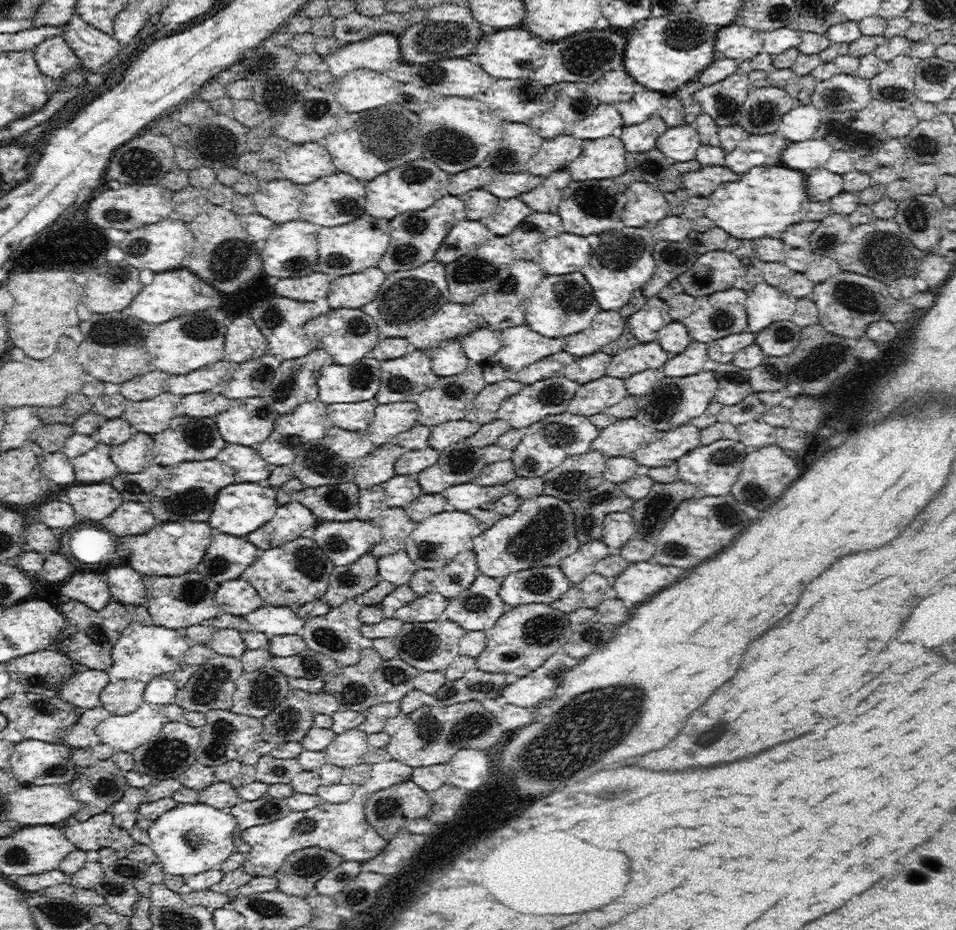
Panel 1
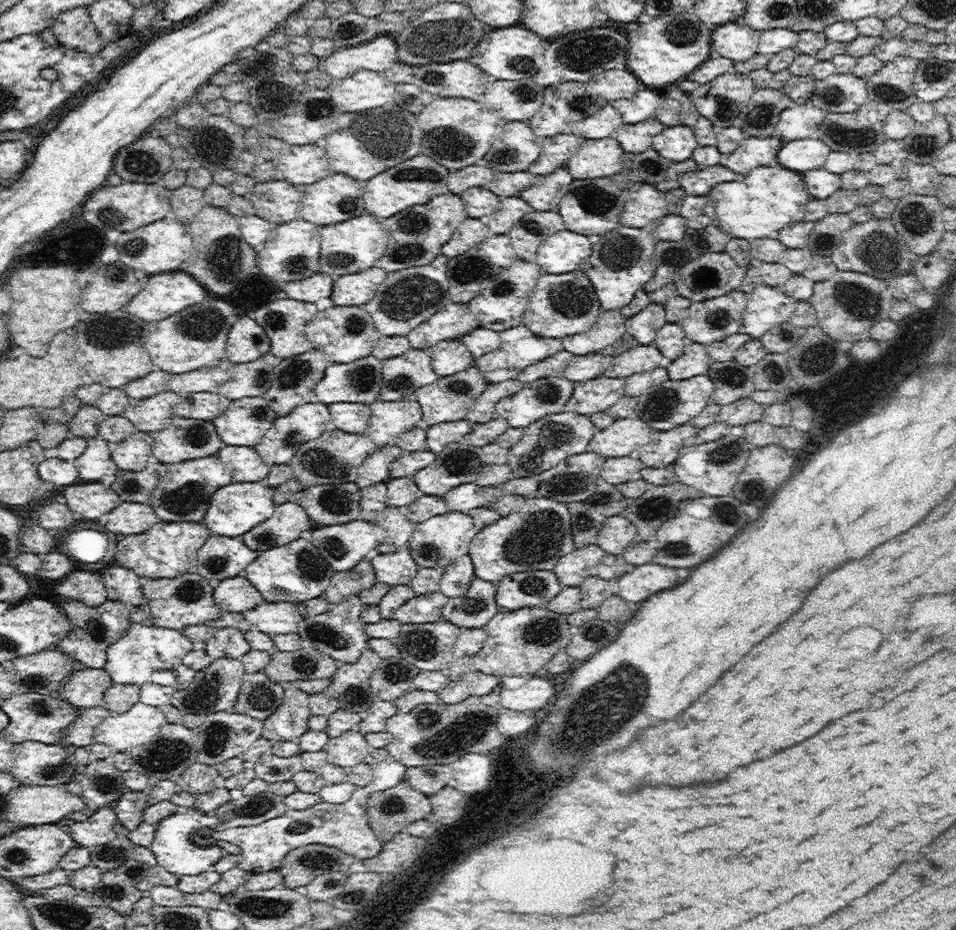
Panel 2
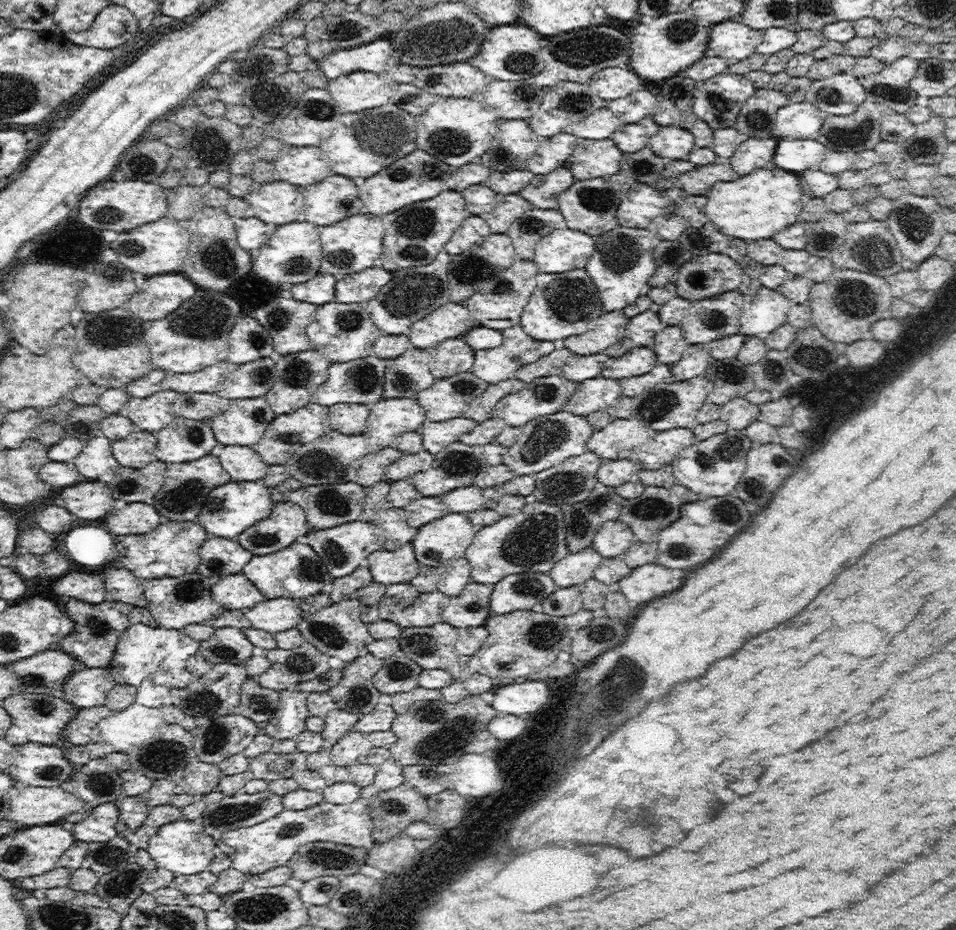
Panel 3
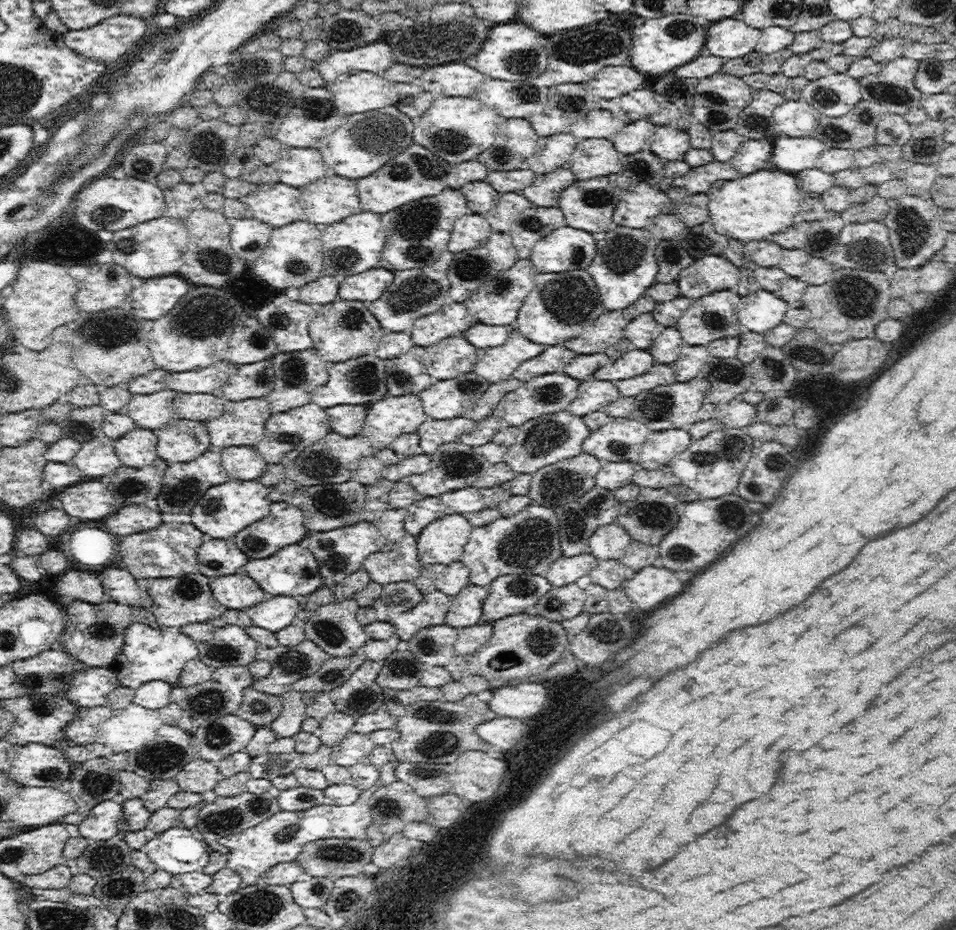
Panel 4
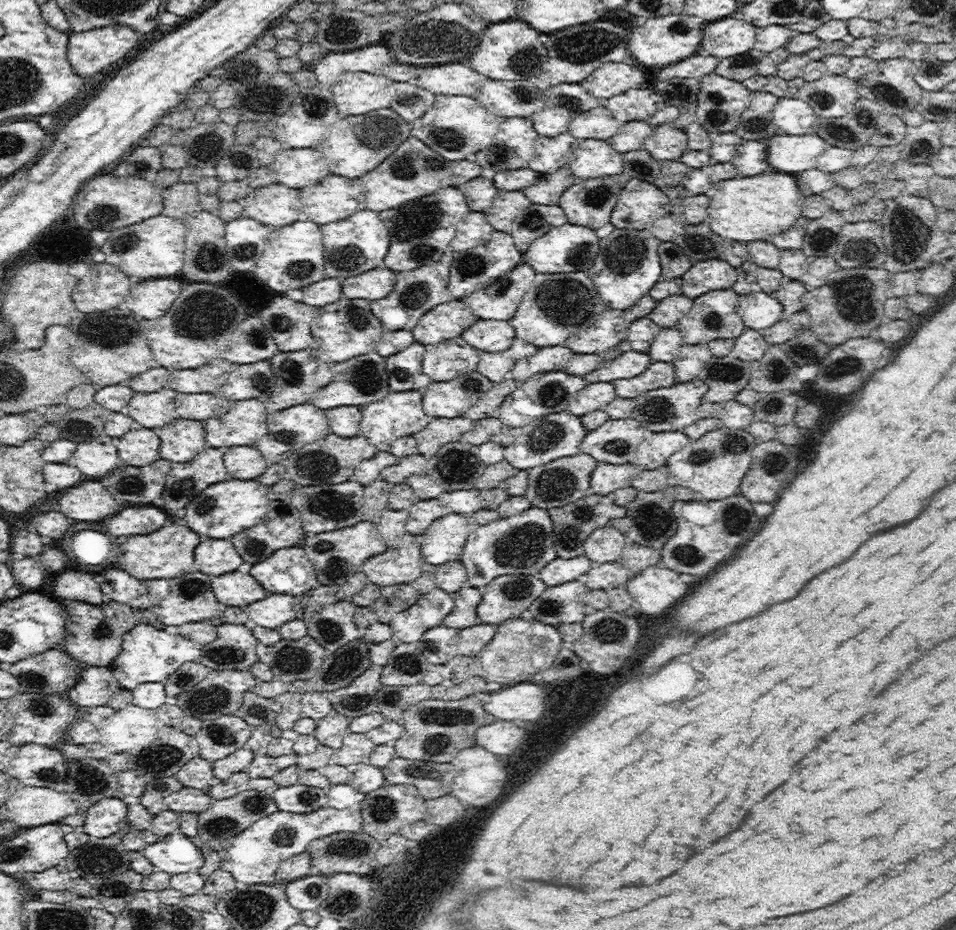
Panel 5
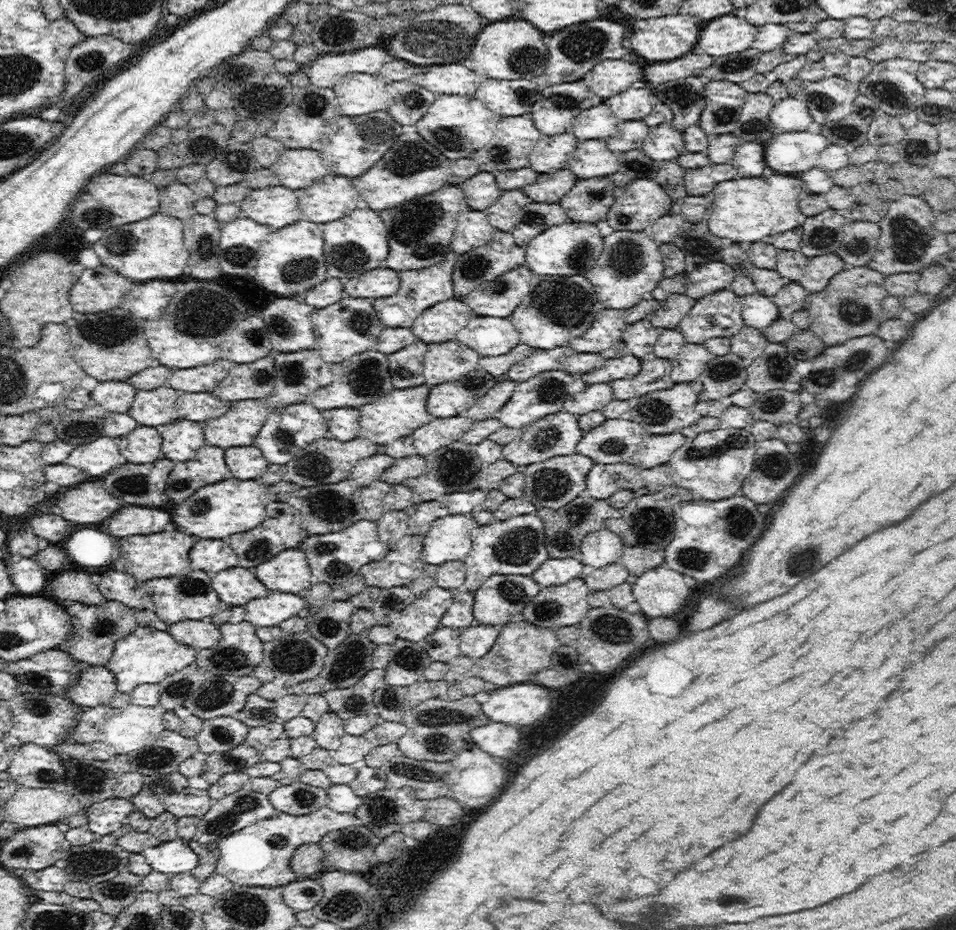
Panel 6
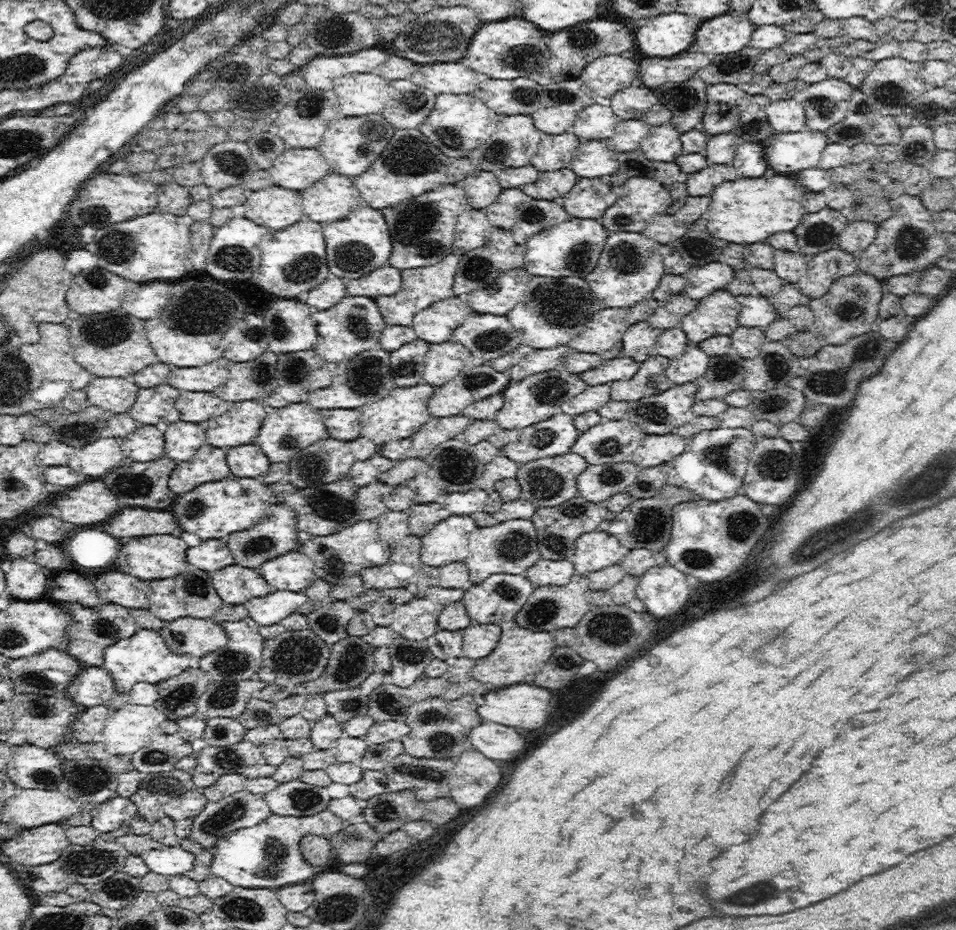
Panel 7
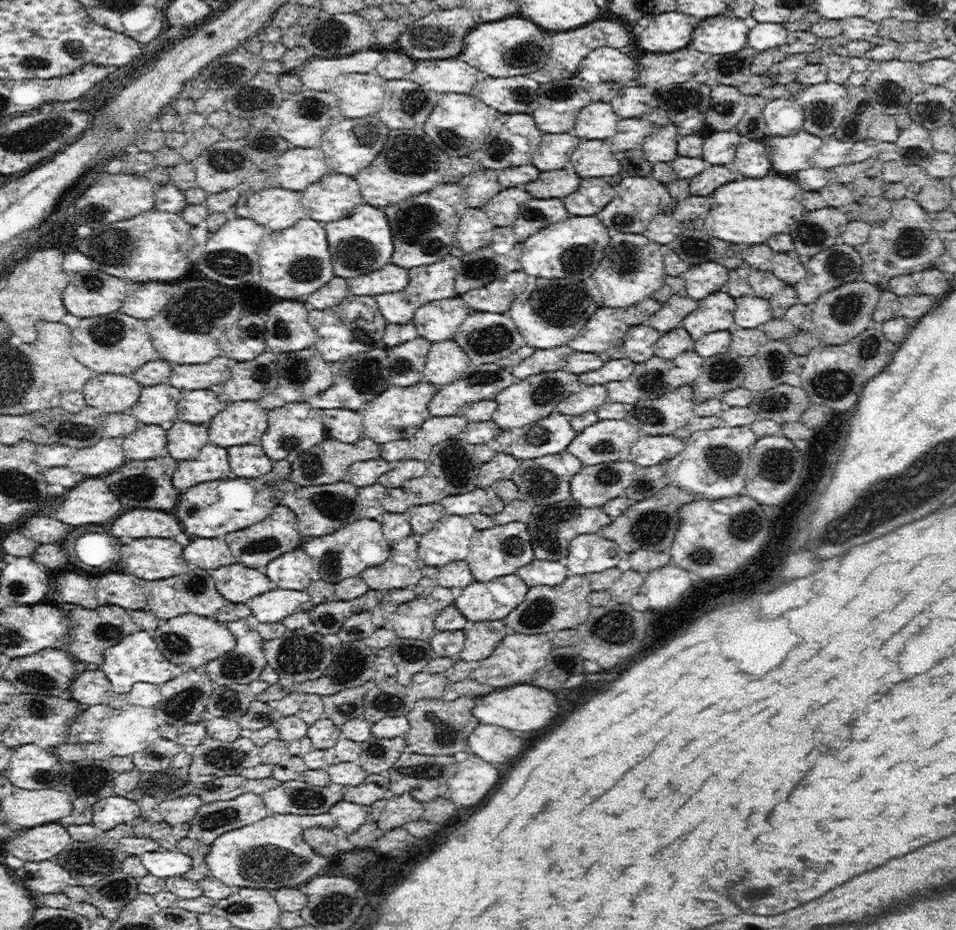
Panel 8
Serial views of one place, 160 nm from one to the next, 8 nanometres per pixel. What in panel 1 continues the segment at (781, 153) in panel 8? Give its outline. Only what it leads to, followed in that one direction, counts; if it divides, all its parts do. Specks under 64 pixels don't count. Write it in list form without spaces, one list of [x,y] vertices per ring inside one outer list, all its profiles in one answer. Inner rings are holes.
[[[823,139],[802,140],[789,142],[781,158],[786,166],[794,170],[810,170],[817,166],[824,167],[833,151]]]

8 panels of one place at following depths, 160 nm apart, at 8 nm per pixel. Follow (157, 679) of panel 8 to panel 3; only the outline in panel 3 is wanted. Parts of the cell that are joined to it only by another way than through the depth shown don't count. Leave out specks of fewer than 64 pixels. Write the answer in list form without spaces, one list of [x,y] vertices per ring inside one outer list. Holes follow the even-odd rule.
[[[131,624],[119,638],[109,671],[115,678],[116,684],[128,684],[138,689],[144,678],[149,678],[154,672],[172,672],[172,680],[178,686],[185,688],[191,684],[191,673],[186,670],[186,660],[193,654],[199,653],[199,642],[188,636],[181,629],[176,631],[159,625]]]

